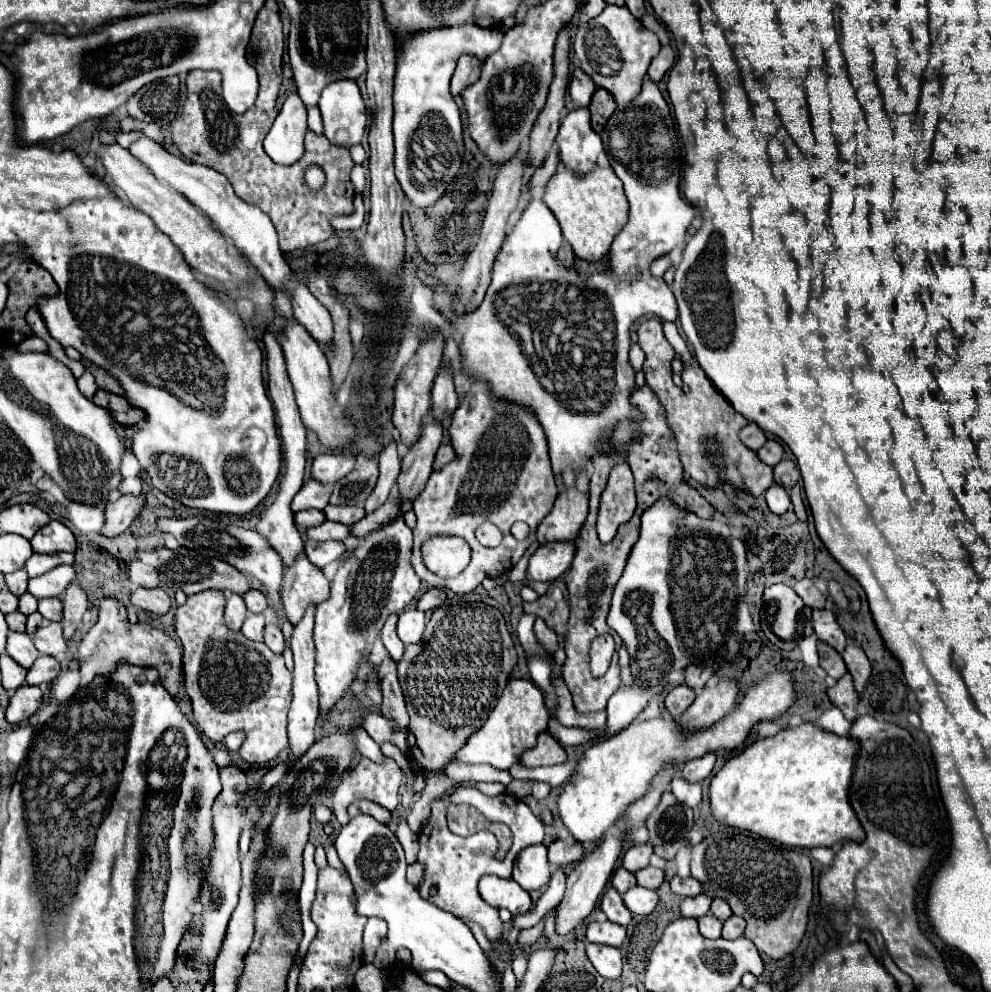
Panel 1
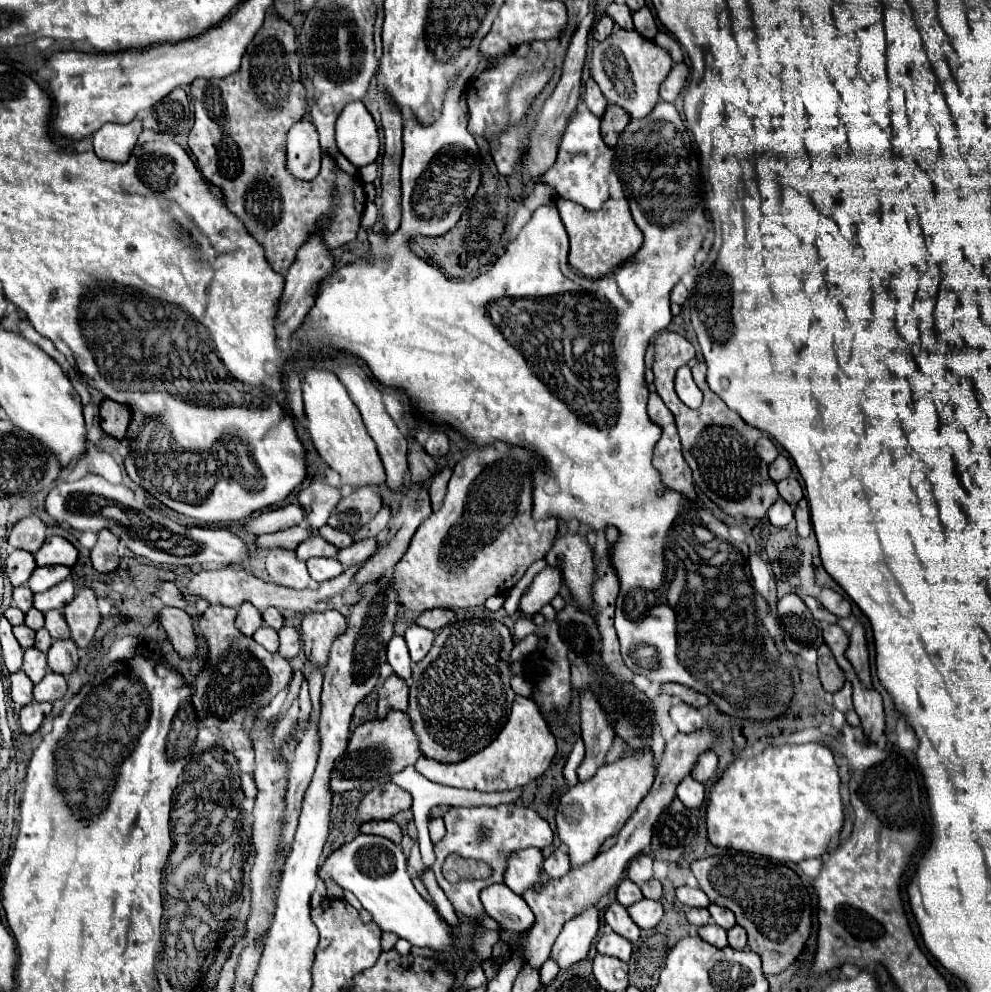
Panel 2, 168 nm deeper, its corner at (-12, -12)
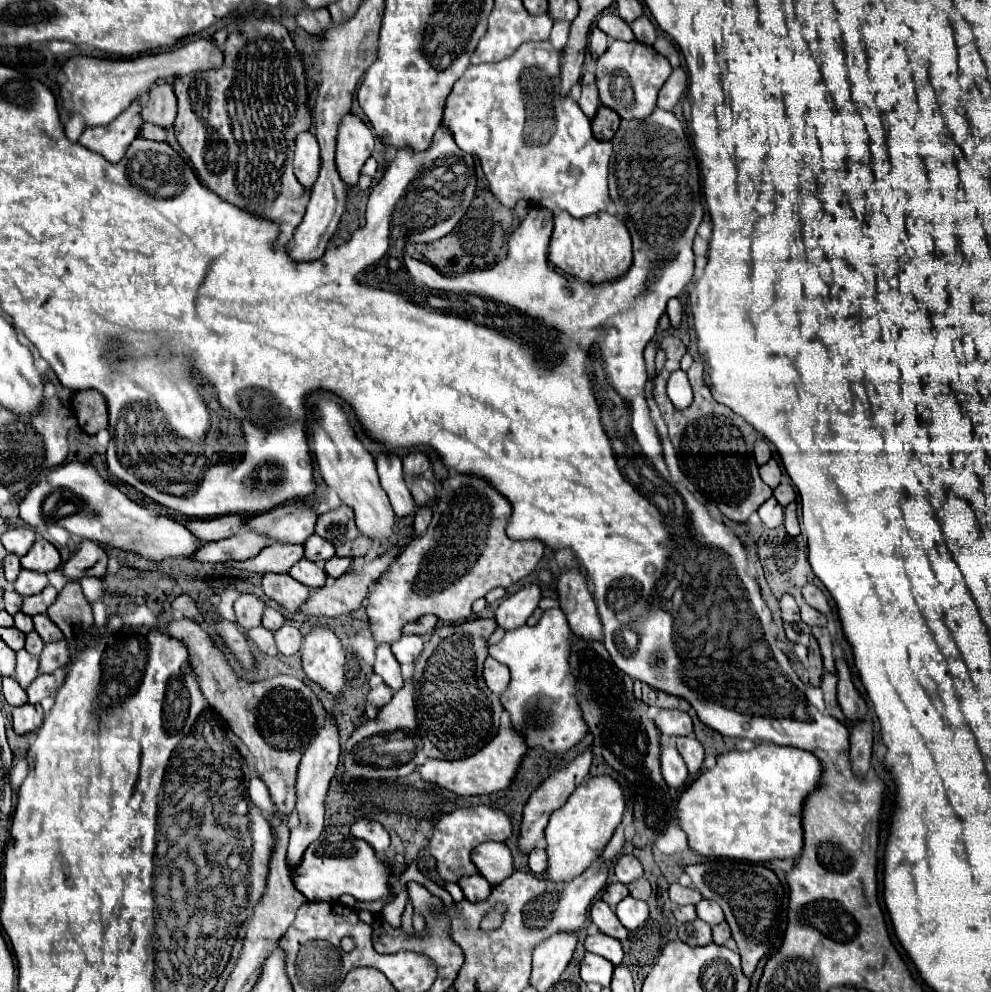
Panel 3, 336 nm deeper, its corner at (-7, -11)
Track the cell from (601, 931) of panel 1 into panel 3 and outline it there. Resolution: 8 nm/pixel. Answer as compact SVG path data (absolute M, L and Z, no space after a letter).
M598 932L596 936L588 936L586 942L584 942L584 946L586 946L588 952L598 954L598 956L610 960L614 966L622 964L622 958L624 958L622 944L616 938L612 938L612 936L606 936L606 934Z

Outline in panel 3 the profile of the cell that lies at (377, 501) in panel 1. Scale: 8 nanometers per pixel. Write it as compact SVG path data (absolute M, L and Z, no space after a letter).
M360 534L356 540L342 544L342 546L336 550L336 554L338 554L338 556L354 556L354 558L358 558L358 556L364 556L364 554L372 548L372 544L374 544L372 538Z

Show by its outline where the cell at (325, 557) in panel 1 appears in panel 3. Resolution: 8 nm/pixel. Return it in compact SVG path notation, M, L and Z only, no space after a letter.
M302 558L300 562L296 562L296 566L292 566L290 574L298 582L304 582L308 588L320 588L326 584L326 578L328 578L326 570L308 558Z

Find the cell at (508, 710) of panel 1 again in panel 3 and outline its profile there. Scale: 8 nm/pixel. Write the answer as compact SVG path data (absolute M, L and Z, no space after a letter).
M510 724L506 728L500 728L500 732L474 756L468 756L464 760L426 760L416 770L422 780L442 786L458 796L482 796L506 790L514 782L528 750L530 748L524 734Z

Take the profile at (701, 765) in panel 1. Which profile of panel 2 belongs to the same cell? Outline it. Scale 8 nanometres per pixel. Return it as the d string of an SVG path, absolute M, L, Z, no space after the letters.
M705 751L705 755L701 755L701 759L697 761L697 767L693 767L693 779L697 779L699 783L707 783L717 771L717 755L713 751Z

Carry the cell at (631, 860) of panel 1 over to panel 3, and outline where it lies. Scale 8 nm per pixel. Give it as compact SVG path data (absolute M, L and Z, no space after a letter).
M620 856L614 866L614 876L622 884L630 884L644 876L644 868L636 856Z

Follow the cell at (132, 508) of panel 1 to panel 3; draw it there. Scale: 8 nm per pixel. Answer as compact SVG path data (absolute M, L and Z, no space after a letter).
M84 540L80 550L66 562L60 566L60 570L70 576L70 578L84 578L84 576L96 576L96 578L104 578L106 570L108 570L108 554L106 550L92 542L92 540Z

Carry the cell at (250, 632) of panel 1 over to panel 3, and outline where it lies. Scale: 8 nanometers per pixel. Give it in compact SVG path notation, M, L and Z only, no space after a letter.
M256 626L256 628L248 630L246 634L248 634L248 638L250 638L252 642L258 644L258 648L260 648L264 654L270 654L270 656L276 656L276 654L278 654L276 644L274 644L274 636L272 636L272 632L266 630L264 626Z

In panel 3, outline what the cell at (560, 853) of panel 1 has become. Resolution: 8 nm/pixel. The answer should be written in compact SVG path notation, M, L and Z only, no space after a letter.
M534 848L534 850L530 852L528 866L530 866L530 870L532 870L534 874L540 874L540 876L546 874L546 870L548 870L548 854L546 854L546 850Z

